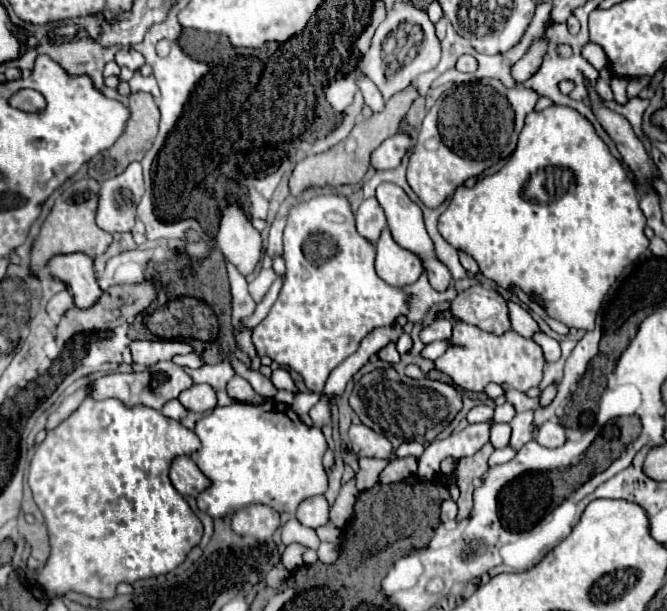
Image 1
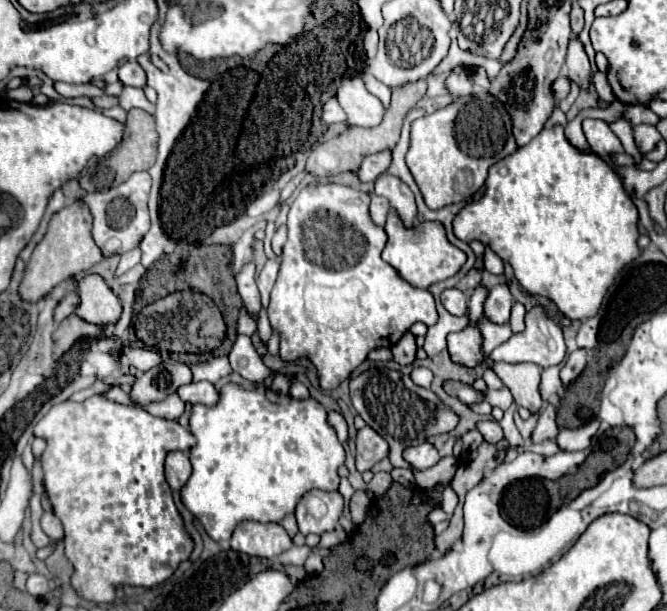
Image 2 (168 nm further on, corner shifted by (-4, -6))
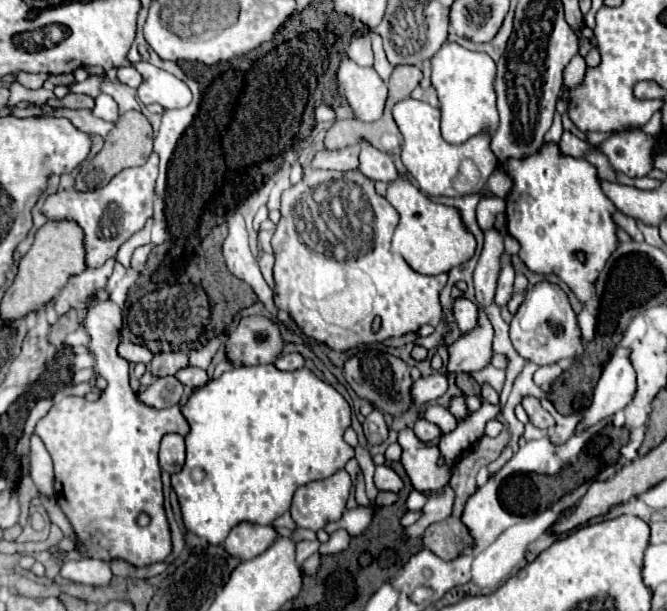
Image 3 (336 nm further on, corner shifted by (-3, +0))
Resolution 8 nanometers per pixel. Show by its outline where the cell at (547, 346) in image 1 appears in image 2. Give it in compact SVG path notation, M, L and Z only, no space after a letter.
M535 305L525 315L525 329L521 333L513 333L511 339L507 339L503 345L499 345L491 357L497 363L525 363L525 361L529 361L539 367L551 367L551 365L563 363L565 349L567 347L565 347L561 323L555 317L551 317L543 305Z

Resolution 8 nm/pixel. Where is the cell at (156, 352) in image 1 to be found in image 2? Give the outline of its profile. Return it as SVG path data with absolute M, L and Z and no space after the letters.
M129 349L127 351L127 359L139 371L149 371L151 367L155 367L155 365L159 365L163 361L159 353L149 351L149 349Z

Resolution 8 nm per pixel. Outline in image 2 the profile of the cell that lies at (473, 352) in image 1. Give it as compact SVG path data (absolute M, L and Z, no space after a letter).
M495 363L493 371L499 379L509 387L515 403L519 407L529 409L531 413L539 413L543 401L539 395L539 377L541 367L535 363Z

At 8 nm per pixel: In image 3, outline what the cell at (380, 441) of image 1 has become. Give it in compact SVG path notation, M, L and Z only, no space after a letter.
M376 409L364 419L362 427L364 427L364 435L366 435L366 439L368 439L368 445L380 445L380 443L384 443L386 437L388 437L388 427L386 427L386 423L384 423L384 417L382 417L382 413L376 411Z

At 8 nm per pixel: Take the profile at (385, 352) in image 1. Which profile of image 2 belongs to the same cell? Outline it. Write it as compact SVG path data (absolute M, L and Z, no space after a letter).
M405 333L401 337L401 341L397 345L391 347L393 351L393 359L399 363L399 365L411 365L415 361L415 355L417 355L417 343L415 343L415 337L411 333Z

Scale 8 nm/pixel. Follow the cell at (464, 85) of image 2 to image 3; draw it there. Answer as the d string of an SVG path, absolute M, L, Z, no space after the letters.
M444 43L432 57L432 85L438 91L442 111L442 137L448 143L464 143L476 133L494 131L498 127L496 95L494 95L496 63L486 53L468 51L456 43Z

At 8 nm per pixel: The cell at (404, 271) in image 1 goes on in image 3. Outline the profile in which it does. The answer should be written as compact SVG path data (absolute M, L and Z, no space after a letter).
M398 177L394 183L388 185L386 199L400 215L400 223L392 237L392 251L400 253L416 273L448 273L452 267L466 263L474 255L476 241L464 229L462 219L454 207L430 201L418 187L408 183L404 177Z

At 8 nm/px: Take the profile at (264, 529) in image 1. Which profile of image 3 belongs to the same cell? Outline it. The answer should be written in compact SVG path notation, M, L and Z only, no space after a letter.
M240 523L236 525L224 541L224 549L230 555L240 557L242 561L258 557L278 539L278 533L272 525L256 525L256 523Z

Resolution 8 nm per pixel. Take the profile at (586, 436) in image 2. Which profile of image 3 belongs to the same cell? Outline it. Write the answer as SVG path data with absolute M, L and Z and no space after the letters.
M620 343L606 363L602 377L594 389L592 405L582 415L580 423L576 425L574 433L584 433L592 425L600 423L602 419L614 415L618 409L626 407L636 389L636 373L628 359L628 347Z

